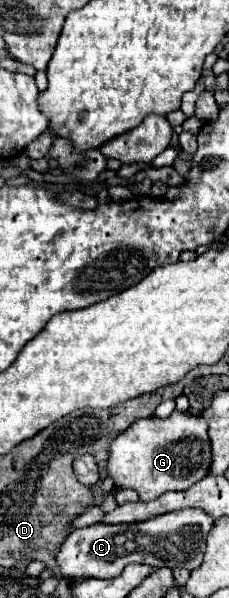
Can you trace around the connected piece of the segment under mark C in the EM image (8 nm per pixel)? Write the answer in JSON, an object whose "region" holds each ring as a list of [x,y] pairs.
{"region":[[[197,508],[177,510],[131,524],[93,524],[77,528],[65,538],[61,550],[57,552],[57,562],[61,574],[73,582],[87,578],[115,578],[131,562],[155,568],[187,568],[191,572],[203,562],[205,538],[211,528],[213,518]]]}

